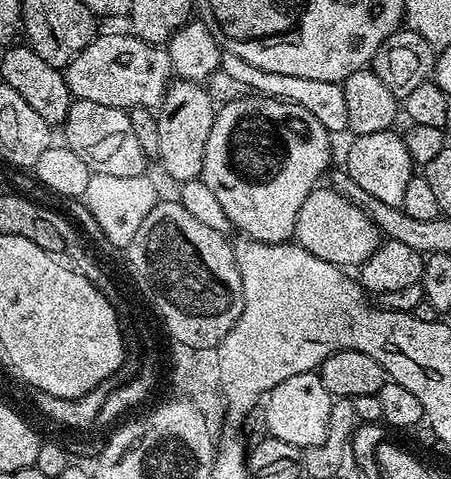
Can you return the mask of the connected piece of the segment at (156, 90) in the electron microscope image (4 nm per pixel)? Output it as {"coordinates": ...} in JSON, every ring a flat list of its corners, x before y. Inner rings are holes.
{"coordinates":[[131,32,125,34,97,33,78,56,63,69,64,79,73,99,94,100,110,108,130,111,141,106,155,111,163,102,174,78,167,49,144,42]]}

